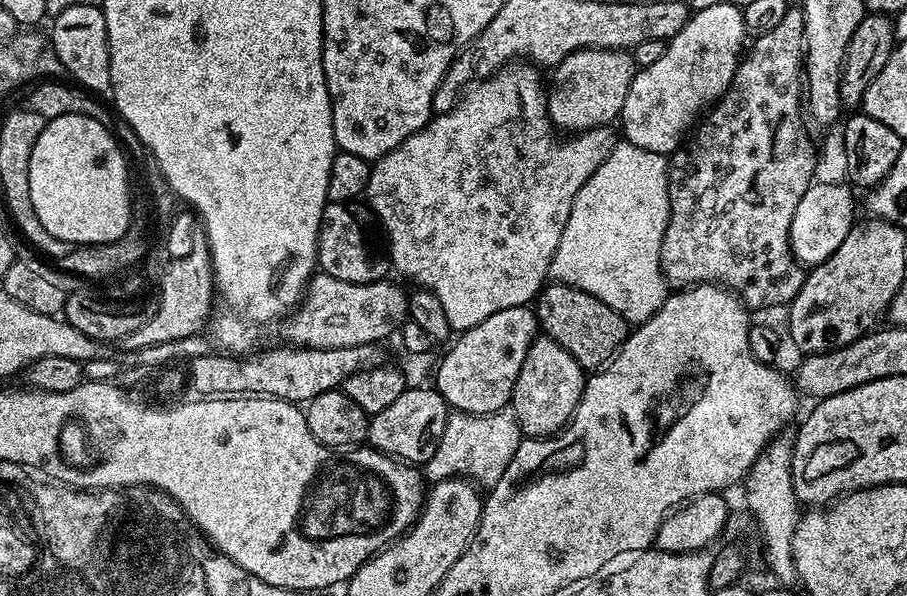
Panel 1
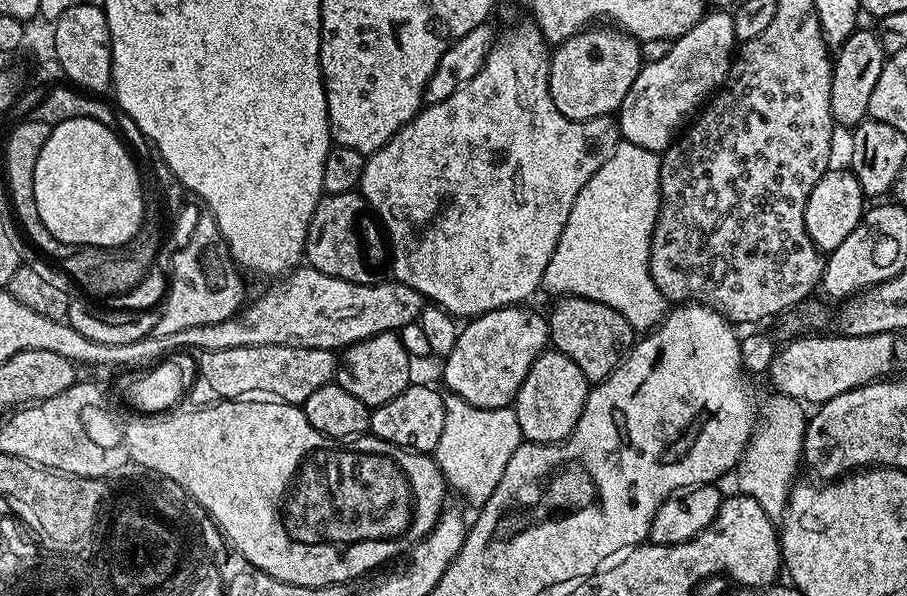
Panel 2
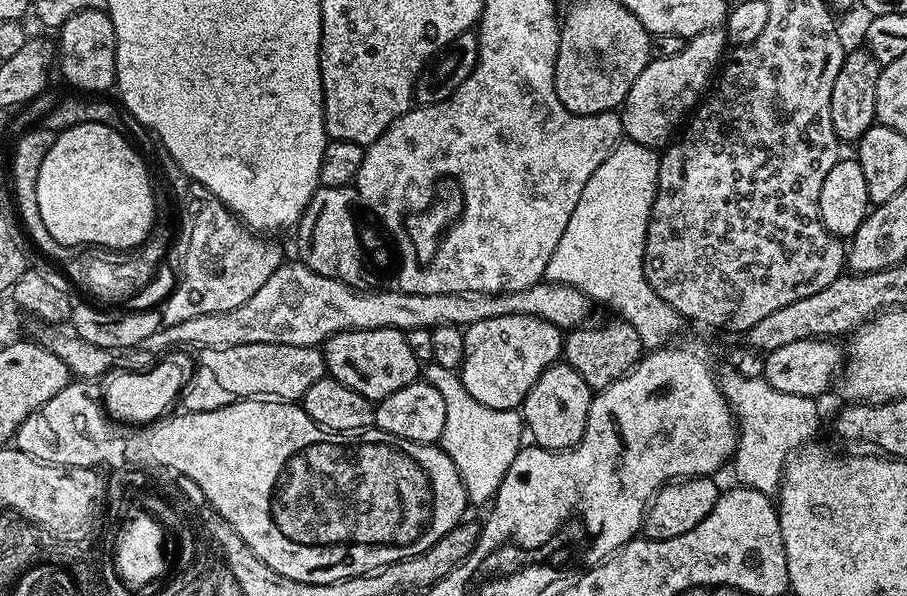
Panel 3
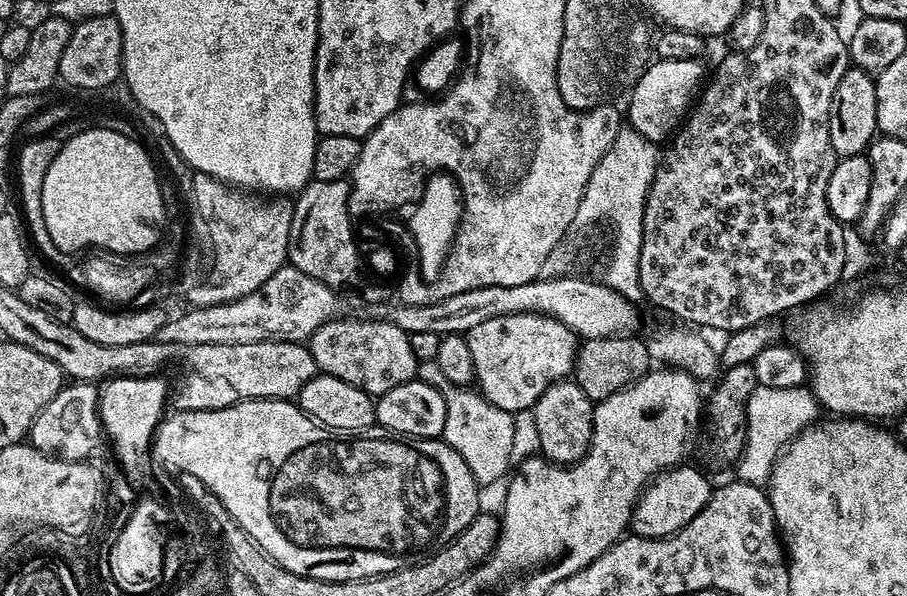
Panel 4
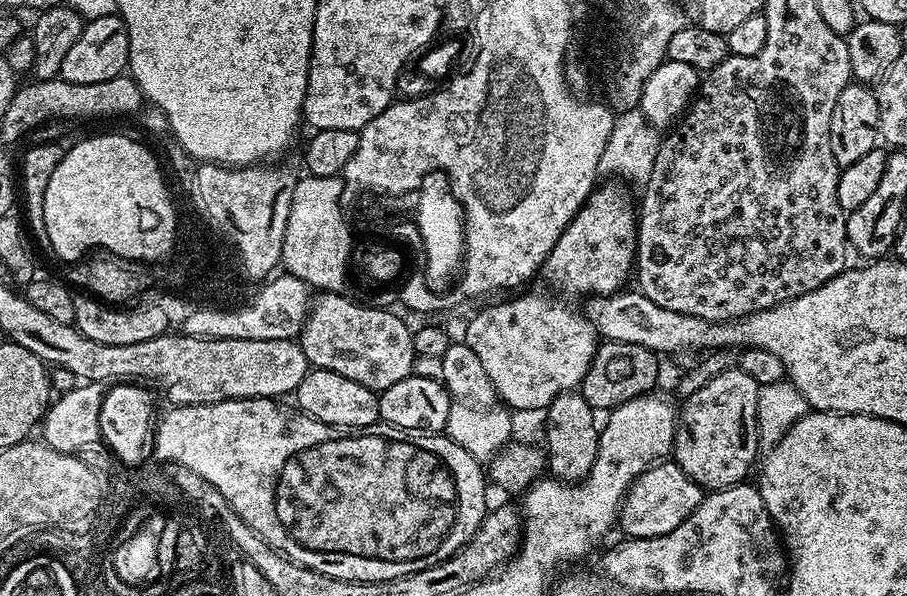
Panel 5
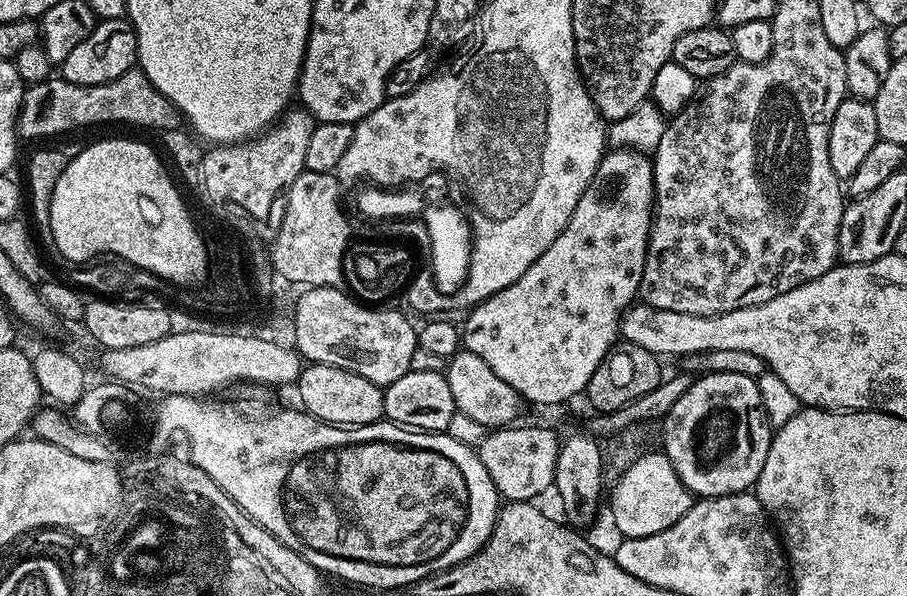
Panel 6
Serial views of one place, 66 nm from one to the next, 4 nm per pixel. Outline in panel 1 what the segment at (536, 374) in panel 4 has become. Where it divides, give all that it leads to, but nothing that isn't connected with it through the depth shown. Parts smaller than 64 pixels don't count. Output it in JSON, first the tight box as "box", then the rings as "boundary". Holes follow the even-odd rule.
{"box":[434,307,538,414],"boundary":[[[531,307],[498,310],[478,326],[459,333],[451,341],[452,349],[439,357],[434,387],[442,394],[449,409],[470,414],[490,414],[509,407],[526,350],[538,335],[536,313]]]}

